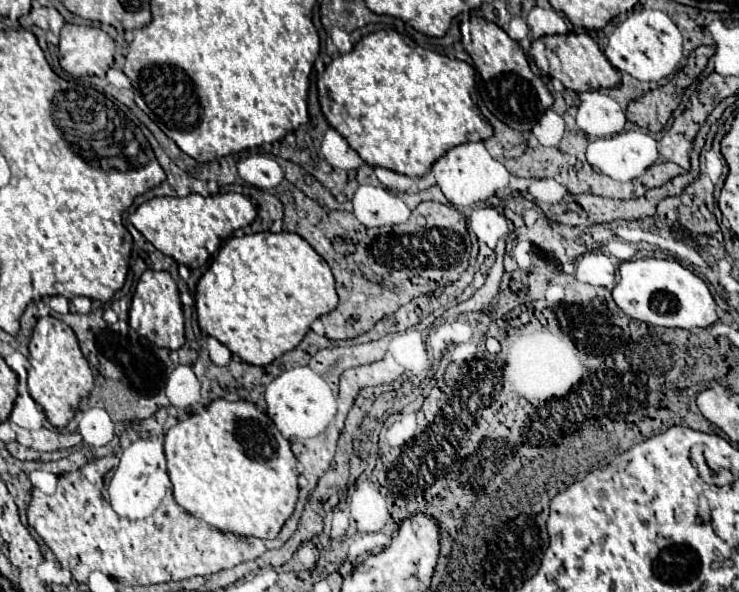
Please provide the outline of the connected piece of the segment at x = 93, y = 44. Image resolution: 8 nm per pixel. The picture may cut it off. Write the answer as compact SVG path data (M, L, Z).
M65 24L61 28L59 42L59 64L61 68L75 76L99 76L115 64L115 42L97 26L77 26Z

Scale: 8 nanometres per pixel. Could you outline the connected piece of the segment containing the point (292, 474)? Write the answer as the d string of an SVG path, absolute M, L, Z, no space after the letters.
M211 400L201 414L191 414L179 420L165 432L165 456L167 470L173 484L173 496L197 520L207 522L221 532L233 532L239 536L275 538L285 520L291 518L299 494L299 470L297 458L291 452L291 442L279 432L275 422L267 418L265 410L259 410L247 400Z

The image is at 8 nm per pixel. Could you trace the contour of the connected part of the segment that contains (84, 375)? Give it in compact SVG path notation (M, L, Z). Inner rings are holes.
M53 316L39 318L29 342L29 354L29 394L43 408L47 420L55 428L63 428L75 416L81 398L93 390L91 368L79 350L73 330Z

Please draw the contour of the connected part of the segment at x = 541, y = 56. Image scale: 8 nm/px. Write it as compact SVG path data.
M585 32L541 37L533 41L530 55L544 75L561 80L565 88L575 90L575 92L613 88L619 84L619 72L611 66L611 62L607 62L597 42Z

